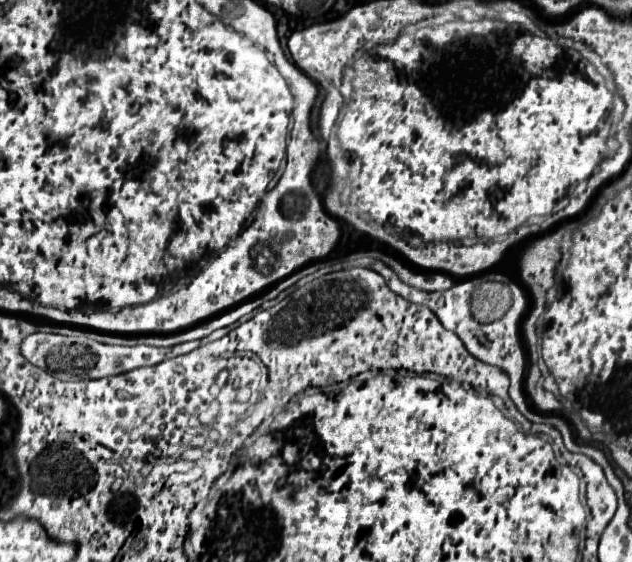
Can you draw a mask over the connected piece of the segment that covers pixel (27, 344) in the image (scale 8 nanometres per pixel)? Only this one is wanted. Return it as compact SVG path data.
M255 310L252 313L243 316L239 321L231 324L231 326L221 328L213 331L209 336L207 335L203 340L195 340L195 342L185 342L185 344L175 344L173 348L163 348L171 346L157 346L157 336L169 336L169 335L149 335L143 334L138 336L131 336L128 338L128 335L121 334L111 334L111 336L117 336L117 340L111 340L110 345L123 345L123 346L107 346L107 344L101 344L101 342L95 342L95 340L89 340L89 338L75 338L75 336L59 336L59 334L29 334L27 338L23 338L19 350L21 350L21 356L31 362L33 366L39 366L43 368L45 372L49 372L51 376L59 378L59 380L95 380L95 378L103 378L103 376L111 376L111 374L123 374L123 372L129 372L129 370L135 370L139 366L153 366L153 364L159 364L163 360L171 360L167 358L175 358L175 356L181 356L181 354L187 354L195 348L199 348L201 344L207 344L207 342L212 342L217 339L222 338L227 335L229 331L233 330L243 322L251 319L256 312Z

